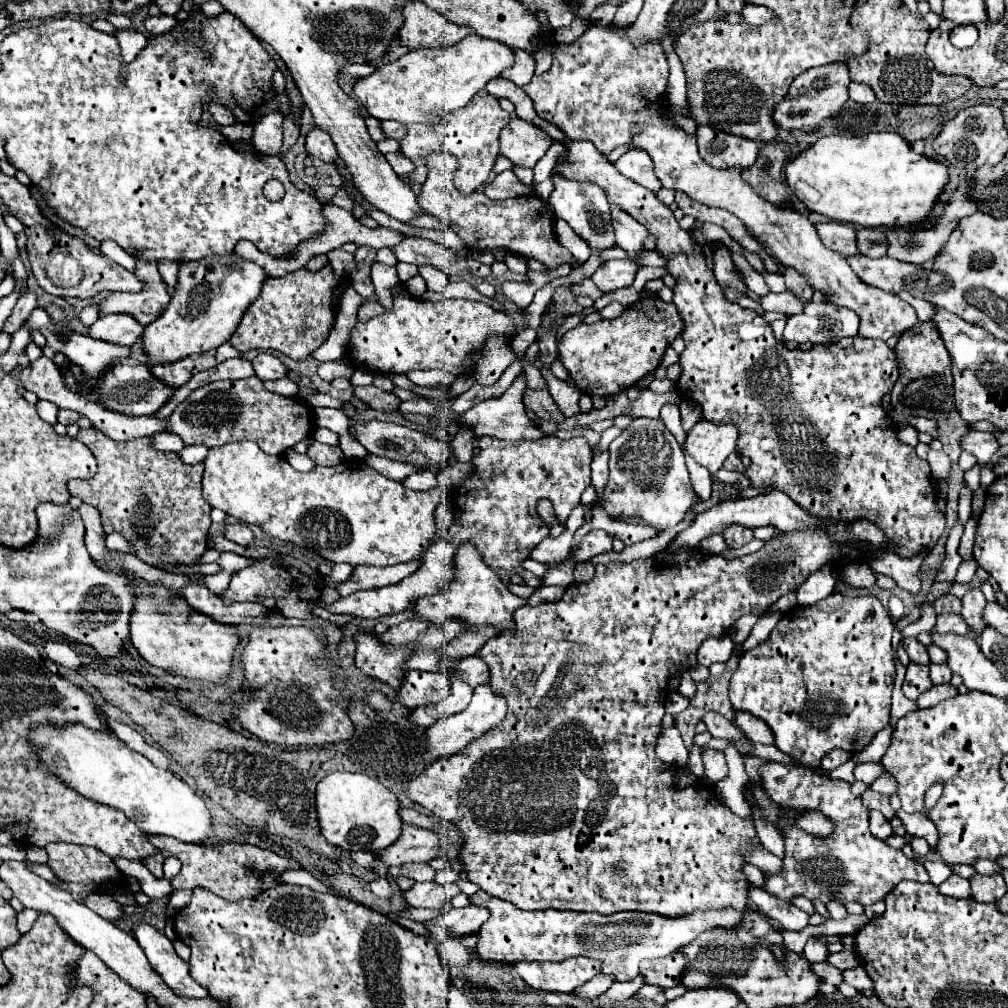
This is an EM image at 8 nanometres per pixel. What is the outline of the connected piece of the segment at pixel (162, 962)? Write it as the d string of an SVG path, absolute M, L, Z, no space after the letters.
M140 921L134 927L132 935L146 953L146 959L150 961L152 969L164 979L164 983L174 991L174 995L190 997L190 999L208 997L208 991L202 985L198 985L194 979L190 979L188 963L176 955L172 941L164 933L160 933L150 923Z

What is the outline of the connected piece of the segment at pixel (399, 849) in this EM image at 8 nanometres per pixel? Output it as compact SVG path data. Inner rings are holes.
M404 825L402 837L396 843L392 843L386 851L380 851L378 857L386 865L428 863L440 855L440 849L442 849L442 839L436 831Z

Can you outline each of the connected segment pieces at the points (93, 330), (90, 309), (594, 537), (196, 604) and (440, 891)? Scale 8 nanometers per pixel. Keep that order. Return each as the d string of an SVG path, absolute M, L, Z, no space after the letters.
M112 313L112 315L102 315L90 327L88 335L94 339L110 341L110 343L132 345L136 339L144 335L144 325L128 313Z
M96 303L96 305L84 307L84 309L78 313L78 317L80 317L80 321L82 321L84 325L92 325L92 323L100 317L100 305Z
M590 531L582 537L578 547L574 547L572 561L584 563L600 553L606 553L606 551L612 551L612 539L604 531Z
M190 583L188 587L184 587L182 591L186 603L196 609L202 615L208 615L214 621L220 623L240 623L244 621L244 617L252 617L252 615L266 615L268 609L260 603L237 602L226 605L218 595L212 595L202 583Z
M418 881L412 889L404 893L404 899L410 907L422 909L442 909L444 903L452 901L460 893L458 885L440 885L436 881Z

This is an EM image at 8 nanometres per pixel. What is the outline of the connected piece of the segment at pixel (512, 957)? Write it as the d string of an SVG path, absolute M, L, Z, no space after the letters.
M478 891L470 897L474 905L490 909L490 919L478 931L478 955L486 961L564 961L574 955L602 959L602 971L612 973L616 981L630 981L638 973L638 965L644 959L658 959L680 951L692 943L698 935L712 929L734 929L746 913L758 913L754 907L746 909L710 909L694 911L680 917L666 917L658 913L620 911L614 915L590 915L574 911L522 911L510 901L494 899L486 891Z

